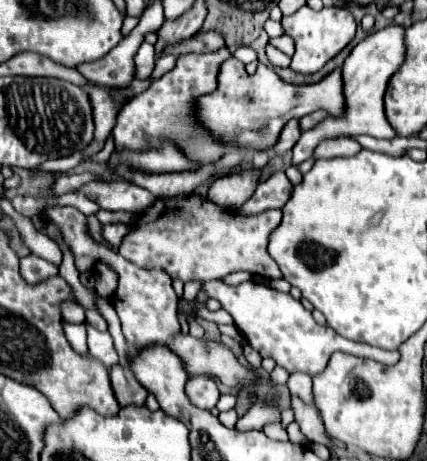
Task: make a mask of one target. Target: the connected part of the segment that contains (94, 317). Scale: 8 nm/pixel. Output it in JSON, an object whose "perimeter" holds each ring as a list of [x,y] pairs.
{"perimeter":[[[86,310],[85,312],[86,320],[100,331],[107,331],[108,324],[104,318],[96,310]]]}

